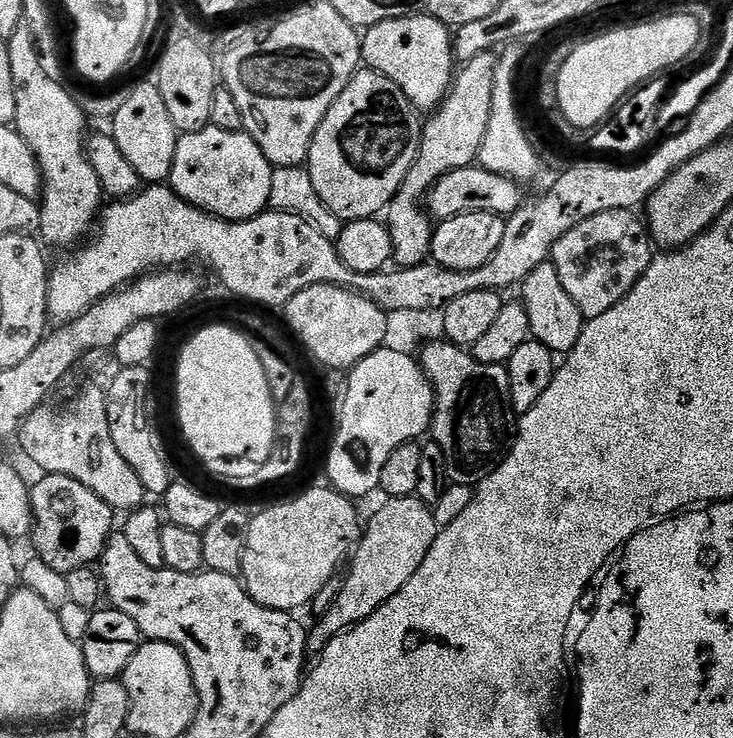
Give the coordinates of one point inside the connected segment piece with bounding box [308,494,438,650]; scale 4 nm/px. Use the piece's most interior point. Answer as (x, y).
(392, 547)

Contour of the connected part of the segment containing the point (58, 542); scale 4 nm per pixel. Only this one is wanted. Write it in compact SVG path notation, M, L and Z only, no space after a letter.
M57 472L39 477L37 484L31 485L32 519L34 521L30 540L36 543L35 555L52 570L60 573L87 568L99 561L108 539L114 534L112 516L114 510L94 490L82 486L69 476Z

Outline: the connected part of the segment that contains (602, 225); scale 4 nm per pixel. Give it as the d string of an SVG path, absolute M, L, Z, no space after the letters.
M626 208L606 210L602 214L594 214L594 218L578 222L574 230L566 230L566 234L554 242L550 263L554 270L558 270L558 278L566 294L574 298L578 310L588 320L598 318L598 314L606 314L610 306L618 306L618 302L634 290L654 259L648 225L636 215L635 211Z

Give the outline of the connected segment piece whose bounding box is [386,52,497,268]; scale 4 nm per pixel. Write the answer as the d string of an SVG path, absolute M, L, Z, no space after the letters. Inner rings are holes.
M490 52L478 54L469 64L455 73L451 88L439 108L423 121L420 149L410 174L402 182L396 197L388 203L386 223L392 243L392 259L399 267L413 268L425 263L432 254L434 221L428 215L428 192L443 176L459 168L471 168L477 163L480 147L490 126L491 102L497 57ZM461 71L461 72L460 72Z

